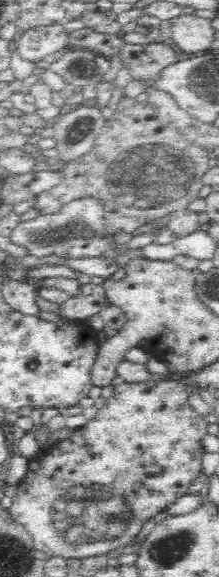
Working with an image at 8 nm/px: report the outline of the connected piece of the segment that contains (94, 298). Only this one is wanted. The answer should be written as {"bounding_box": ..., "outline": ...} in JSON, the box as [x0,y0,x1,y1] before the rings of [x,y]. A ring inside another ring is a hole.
{"bounding_box":[54,284,106,319],"outline":[[[81,284],[70,294],[66,301],[56,303],[54,313],[61,318],[87,319],[93,314],[100,314],[106,300],[102,285]]]}

